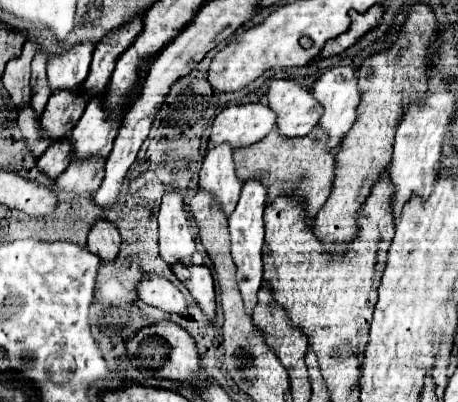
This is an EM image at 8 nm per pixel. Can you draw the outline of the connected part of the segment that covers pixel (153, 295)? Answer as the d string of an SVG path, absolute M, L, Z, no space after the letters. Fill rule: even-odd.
M146 275L136 285L136 291L138 291L138 297L144 303L158 307L162 311L168 311L168 313L184 313L186 307L188 307L186 299L178 291L178 287L164 277Z

